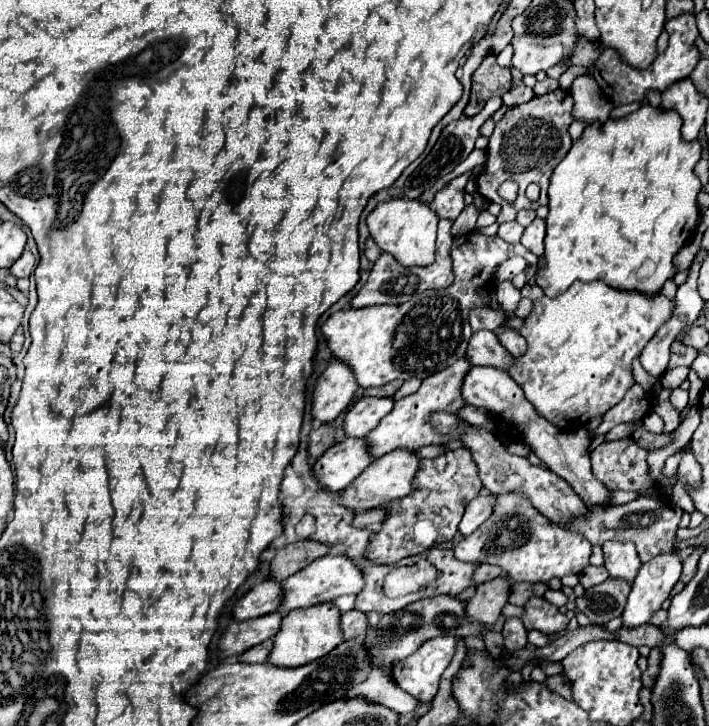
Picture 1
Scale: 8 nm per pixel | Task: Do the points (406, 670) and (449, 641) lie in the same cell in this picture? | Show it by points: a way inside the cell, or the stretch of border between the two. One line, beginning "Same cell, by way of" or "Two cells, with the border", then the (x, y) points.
Same cell, by way of (427, 677), (439, 666)

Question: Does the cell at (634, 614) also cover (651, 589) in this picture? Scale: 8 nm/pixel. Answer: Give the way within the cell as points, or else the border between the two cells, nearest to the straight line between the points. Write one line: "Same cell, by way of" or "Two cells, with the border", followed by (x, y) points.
Same cell, by way of (642, 602)

